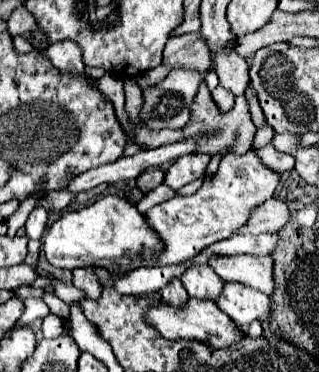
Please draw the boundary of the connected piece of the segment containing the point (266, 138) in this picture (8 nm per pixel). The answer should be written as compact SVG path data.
M263 127L261 131L257 131L253 137L253 149L263 149L267 143L271 143L273 135L275 135L275 131L271 127Z

